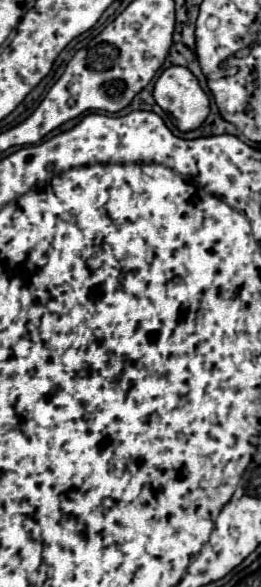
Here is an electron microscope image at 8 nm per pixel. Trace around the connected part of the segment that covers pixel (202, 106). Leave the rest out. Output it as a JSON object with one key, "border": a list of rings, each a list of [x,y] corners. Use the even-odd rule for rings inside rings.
{"border":[[[169,66],[155,82],[155,102],[175,116],[181,132],[199,128],[209,114],[209,98],[197,78],[183,66]]]}

